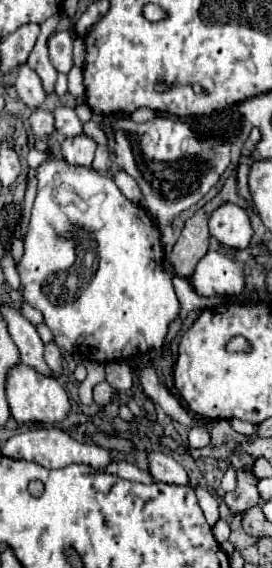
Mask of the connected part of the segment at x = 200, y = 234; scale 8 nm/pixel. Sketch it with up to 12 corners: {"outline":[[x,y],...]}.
{"outline":[[208,215],[186,221],[172,253],[176,273],[188,277],[210,245]]}

